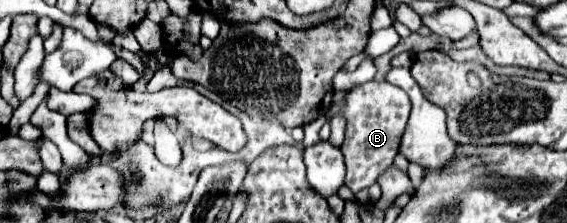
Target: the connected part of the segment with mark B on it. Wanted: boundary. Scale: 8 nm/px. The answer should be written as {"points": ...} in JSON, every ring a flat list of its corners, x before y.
{"points":[[370,81,354,87,342,105,334,103,326,113,326,119,332,119,338,113,342,113,346,119,346,139,340,147,346,161,346,185,356,193,358,189,374,185,378,177,393,164,410,115,410,99,400,87]]}

